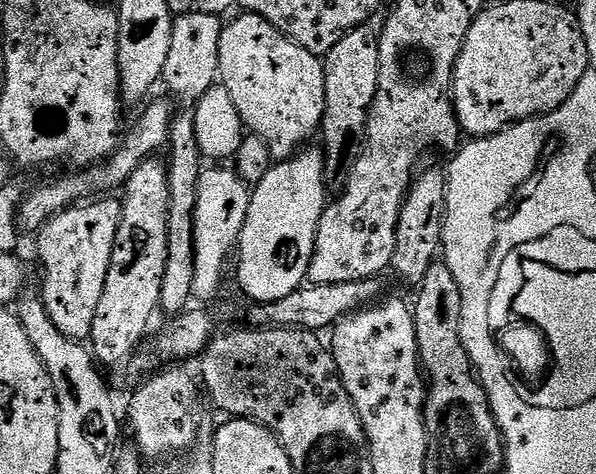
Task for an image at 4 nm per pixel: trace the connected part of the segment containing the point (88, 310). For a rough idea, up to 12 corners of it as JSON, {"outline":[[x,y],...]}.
{"outline":[[100,197],[38,232],[46,313],[94,329],[120,203]]}

